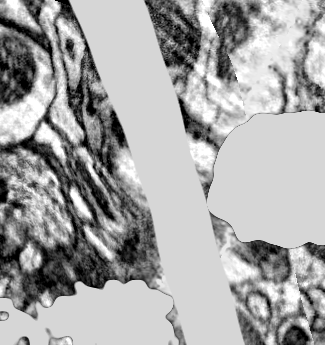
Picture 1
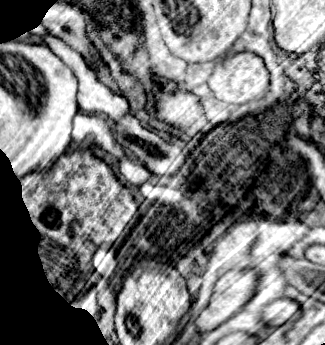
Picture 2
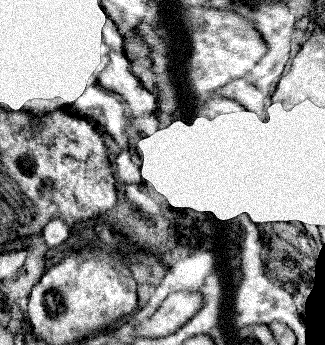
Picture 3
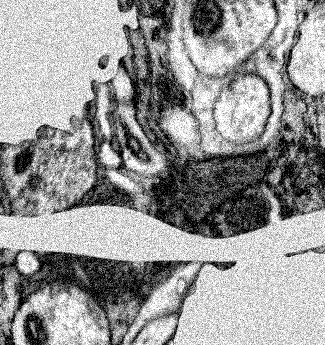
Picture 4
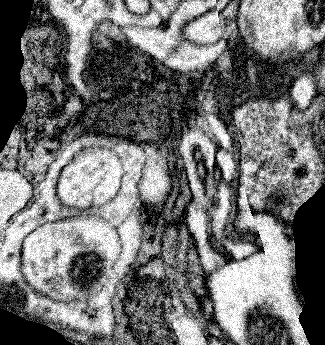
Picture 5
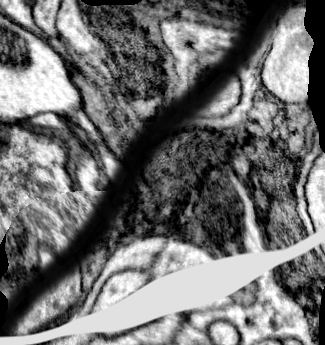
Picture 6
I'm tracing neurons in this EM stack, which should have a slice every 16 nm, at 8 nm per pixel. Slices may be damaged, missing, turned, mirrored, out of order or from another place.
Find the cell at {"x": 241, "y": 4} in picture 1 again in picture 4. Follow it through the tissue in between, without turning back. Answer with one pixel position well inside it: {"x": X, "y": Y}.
{"x": 224, "y": 21}

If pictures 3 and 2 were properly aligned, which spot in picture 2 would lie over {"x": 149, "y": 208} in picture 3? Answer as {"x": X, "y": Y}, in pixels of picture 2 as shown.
{"x": 172, "y": 198}

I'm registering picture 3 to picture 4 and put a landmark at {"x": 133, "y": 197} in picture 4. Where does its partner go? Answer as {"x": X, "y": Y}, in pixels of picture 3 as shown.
{"x": 154, "y": 221}

